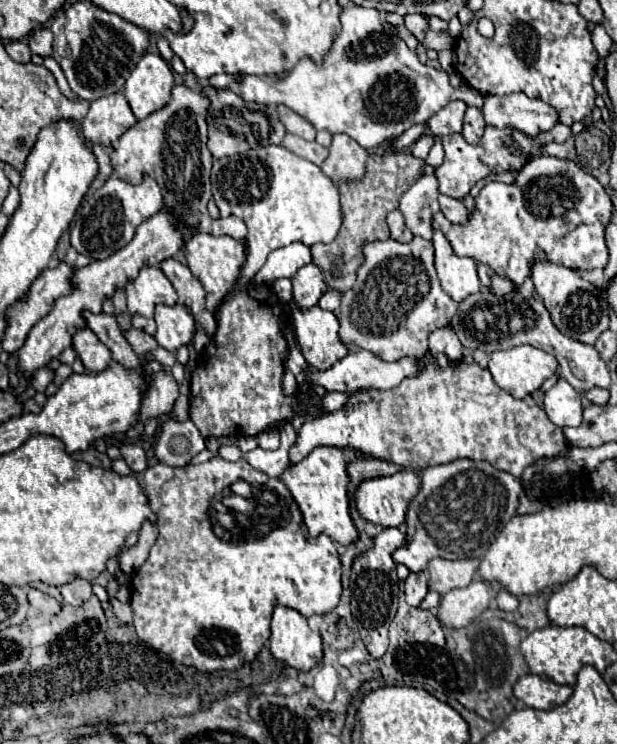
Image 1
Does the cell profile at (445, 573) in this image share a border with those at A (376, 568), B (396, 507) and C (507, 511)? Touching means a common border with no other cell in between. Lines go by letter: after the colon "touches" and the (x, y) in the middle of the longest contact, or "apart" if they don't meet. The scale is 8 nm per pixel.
A: apart
B: apart
C: touches (449, 559)

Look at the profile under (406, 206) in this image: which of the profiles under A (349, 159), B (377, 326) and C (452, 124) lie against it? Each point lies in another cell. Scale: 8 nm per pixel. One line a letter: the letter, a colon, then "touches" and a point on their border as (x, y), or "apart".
A: apart
B: touches (423, 238)
C: apart

